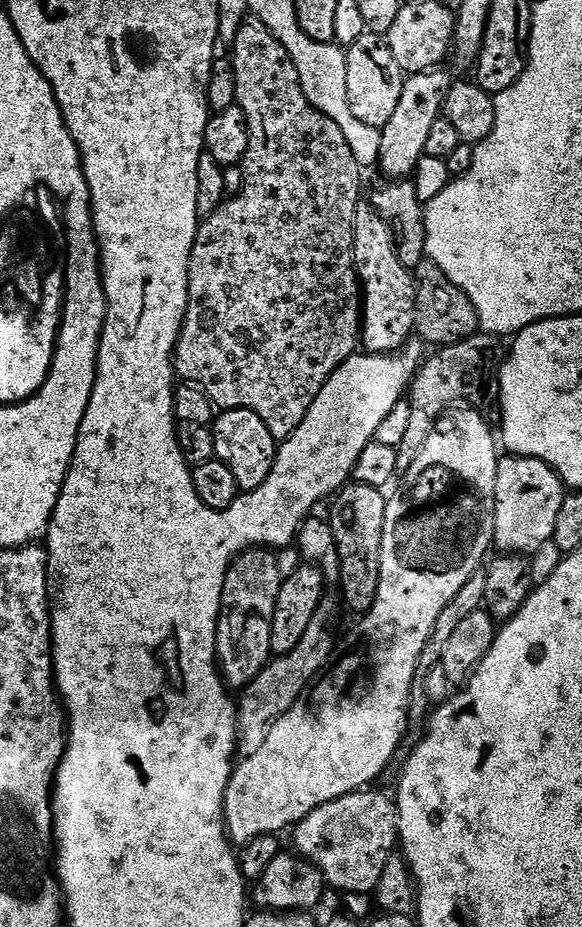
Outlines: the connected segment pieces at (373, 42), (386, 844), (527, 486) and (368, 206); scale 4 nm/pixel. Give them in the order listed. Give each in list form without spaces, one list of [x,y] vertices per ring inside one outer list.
[[[365,31],[358,42],[347,45],[346,51],[346,94],[350,98],[350,110],[354,110],[354,118],[358,118],[358,122],[366,122],[366,126],[378,129],[384,128],[398,106],[406,74],[398,62],[394,62],[394,54],[390,54],[387,39],[373,32]]]
[[[361,790],[359,792],[351,792],[342,798],[338,798],[334,802],[326,802],[326,806],[318,806],[318,810],[314,810],[307,816],[307,818],[300,824],[295,825],[294,833],[296,832],[296,848],[295,851],[303,856],[305,860],[309,860],[311,864],[316,865],[323,873],[325,881],[329,885],[332,884],[336,888],[341,888],[341,893],[347,894],[350,892],[362,892],[365,894],[372,894],[380,887],[380,879],[382,878],[382,870],[386,870],[386,862],[398,848],[398,837],[400,834],[400,814],[396,810],[396,801],[391,795],[388,796],[384,792],[372,792],[376,790]]]
[[[501,455],[494,506],[495,547],[504,554],[531,554],[549,543],[565,495],[560,475],[546,462],[529,456]]]
[[[361,202],[354,214],[354,250],[352,258],[356,265],[358,279],[362,285],[362,344],[372,354],[392,354],[403,349],[413,339],[416,326],[416,281],[413,273],[398,258],[398,250],[394,246],[394,234],[390,234],[390,226],[382,220],[382,214],[375,203]]]

